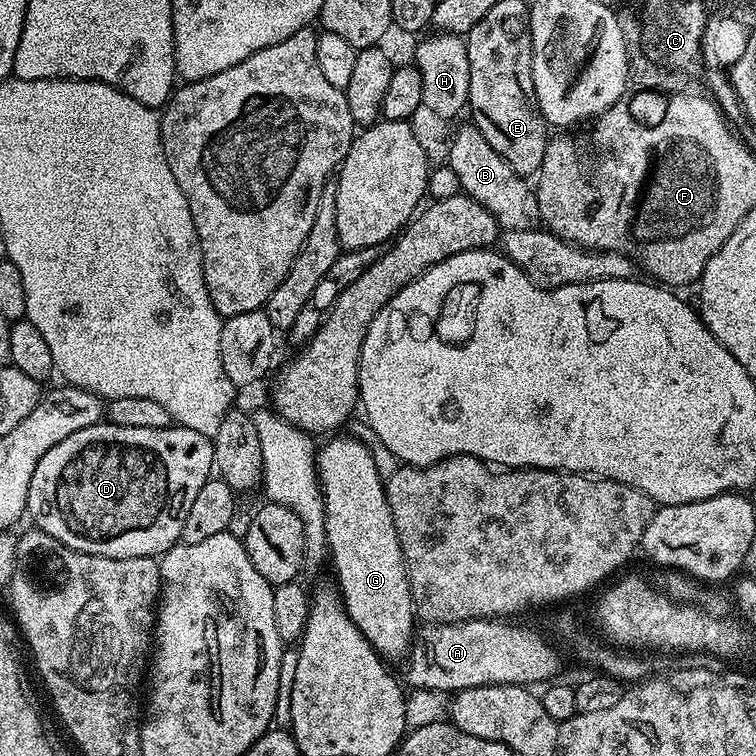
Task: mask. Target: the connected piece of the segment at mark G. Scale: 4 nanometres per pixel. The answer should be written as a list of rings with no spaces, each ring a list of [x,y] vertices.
[[[336,434],[329,444],[319,445],[316,454],[316,469],[319,472],[321,494],[324,495],[326,518],[326,538],[330,568],[336,571],[335,583],[338,585],[344,608],[350,614],[354,626],[372,643],[372,648],[381,658],[396,660],[407,653],[413,639],[414,605],[408,581],[408,567],[398,542],[398,530],[394,530],[394,518],[390,514],[388,499],[384,493],[385,481],[374,466],[372,450],[351,434]]]

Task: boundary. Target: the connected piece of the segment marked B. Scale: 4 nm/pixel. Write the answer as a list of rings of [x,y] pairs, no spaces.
[[[474,126],[467,127],[460,128],[453,134],[452,141],[448,144],[446,160],[447,167],[458,174],[461,193],[486,206],[486,210],[490,210],[490,214],[494,214],[494,218],[500,223],[501,229],[526,230],[537,227],[541,218],[535,187],[513,170],[510,162],[506,162],[506,158],[502,158],[502,154],[498,154],[498,150],[490,146],[490,142],[486,142],[478,129]]]

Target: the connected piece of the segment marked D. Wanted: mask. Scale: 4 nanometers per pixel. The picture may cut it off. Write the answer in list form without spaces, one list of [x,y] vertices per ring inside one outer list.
[[[101,422],[86,430],[78,430],[78,434],[70,434],[70,438],[62,438],[62,442],[58,442],[58,446],[54,446],[50,450],[46,450],[46,454],[42,454],[38,466],[34,466],[34,478],[30,478],[27,515],[30,520],[32,516],[31,523],[35,527],[50,534],[50,538],[58,538],[58,542],[70,546],[76,552],[85,552],[106,558],[122,558],[123,560],[139,556],[159,558],[170,551],[180,540],[182,522],[186,522],[186,514],[190,511],[190,505],[194,503],[198,490],[202,490],[202,486],[210,479],[213,472],[211,439],[194,430],[179,426],[150,430],[149,428],[127,428],[111,422]]]

